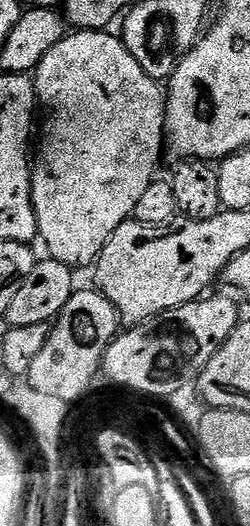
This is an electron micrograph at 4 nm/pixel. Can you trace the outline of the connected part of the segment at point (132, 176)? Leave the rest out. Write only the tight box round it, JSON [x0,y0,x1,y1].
[32,30,166,269]

